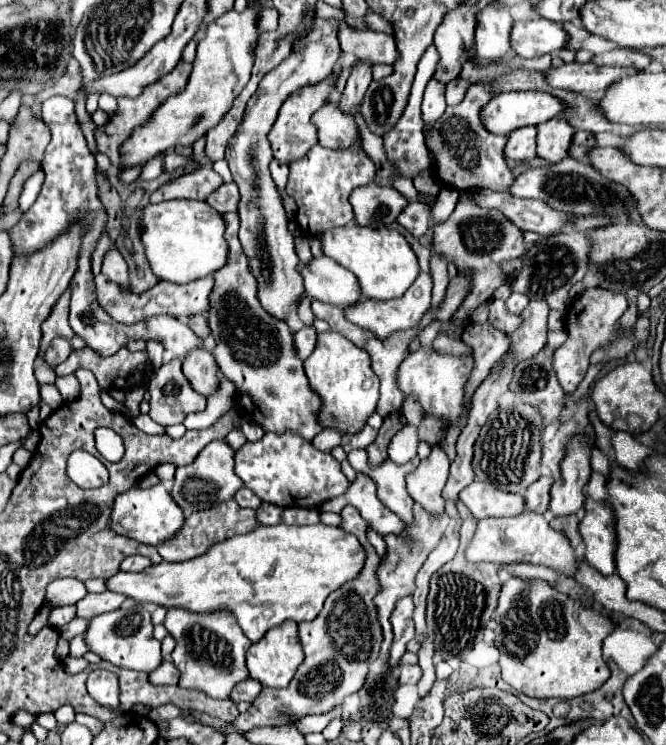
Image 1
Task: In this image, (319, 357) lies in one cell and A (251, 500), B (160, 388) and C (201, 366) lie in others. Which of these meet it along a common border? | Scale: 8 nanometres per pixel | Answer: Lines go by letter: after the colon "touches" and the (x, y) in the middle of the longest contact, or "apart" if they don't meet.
A: apart
B: apart
C: apart

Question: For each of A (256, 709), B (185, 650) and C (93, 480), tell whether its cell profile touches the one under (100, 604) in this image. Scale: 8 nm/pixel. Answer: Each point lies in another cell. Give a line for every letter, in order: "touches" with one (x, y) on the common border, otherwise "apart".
A: apart
B: apart
C: apart

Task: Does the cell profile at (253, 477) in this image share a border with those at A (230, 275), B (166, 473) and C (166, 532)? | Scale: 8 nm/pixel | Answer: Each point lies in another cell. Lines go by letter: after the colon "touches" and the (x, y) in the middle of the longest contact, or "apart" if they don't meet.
A: touches (290, 430)
B: apart
C: apart

